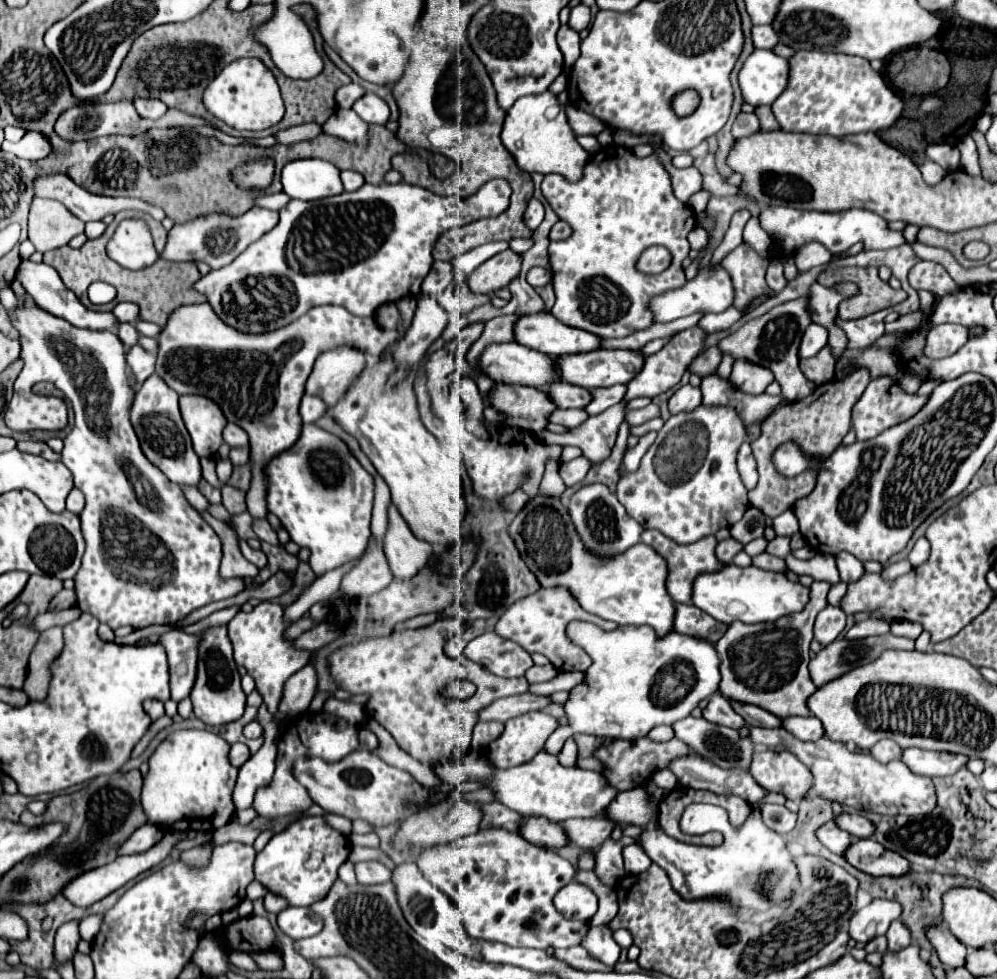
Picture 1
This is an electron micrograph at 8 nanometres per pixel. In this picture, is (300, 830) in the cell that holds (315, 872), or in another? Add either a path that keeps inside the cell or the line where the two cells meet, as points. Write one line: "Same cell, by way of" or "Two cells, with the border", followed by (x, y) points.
Same cell, by way of (301, 872)

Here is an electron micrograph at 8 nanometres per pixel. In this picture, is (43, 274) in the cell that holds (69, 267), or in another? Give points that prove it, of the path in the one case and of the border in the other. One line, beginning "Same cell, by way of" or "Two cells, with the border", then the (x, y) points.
Two cells, with the border (43, 262), (57, 270), (65, 287), (70, 289), (85, 307), (97, 311), (112, 311)

